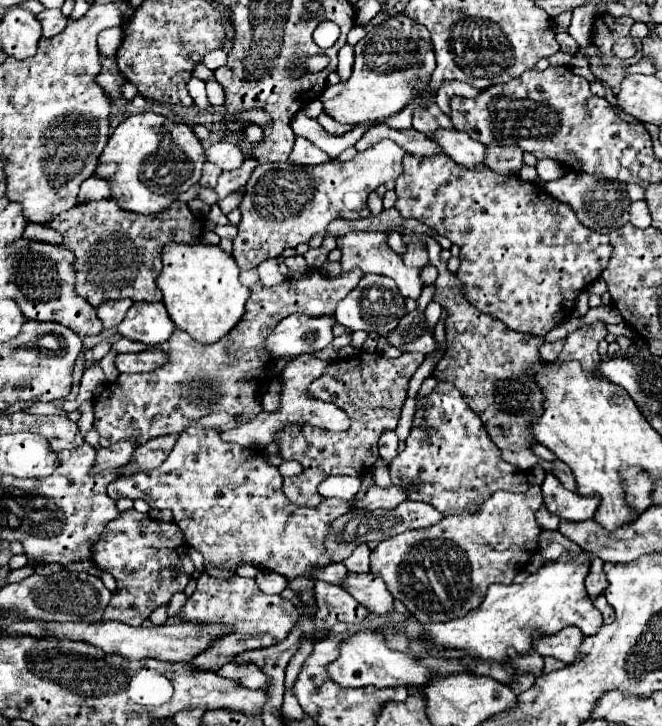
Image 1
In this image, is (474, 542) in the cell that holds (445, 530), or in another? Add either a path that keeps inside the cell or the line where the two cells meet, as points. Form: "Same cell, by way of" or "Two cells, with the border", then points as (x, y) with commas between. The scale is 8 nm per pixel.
Same cell, by way of (462, 532)

